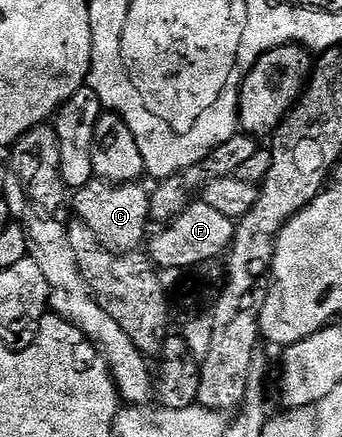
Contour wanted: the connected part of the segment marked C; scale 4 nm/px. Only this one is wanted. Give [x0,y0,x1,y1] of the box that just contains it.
[72,177,150,253]

